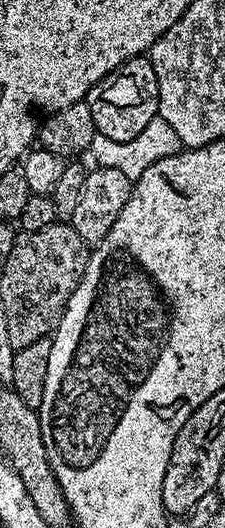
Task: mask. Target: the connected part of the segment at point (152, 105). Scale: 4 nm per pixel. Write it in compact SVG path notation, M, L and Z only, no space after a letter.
M139 56L120 64L108 76L104 76L88 91L84 101L92 112L94 129L99 134L108 136L108 140L132 140L139 132L144 132L148 120L158 117L158 85L156 84L156 68L152 68L149 57Z

